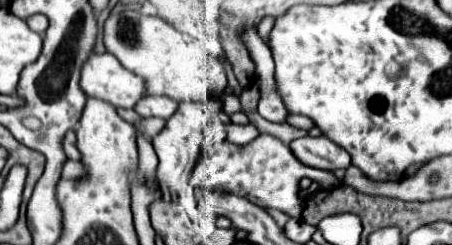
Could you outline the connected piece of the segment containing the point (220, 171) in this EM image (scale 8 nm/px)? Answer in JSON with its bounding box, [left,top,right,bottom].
[189,135,340,219]

